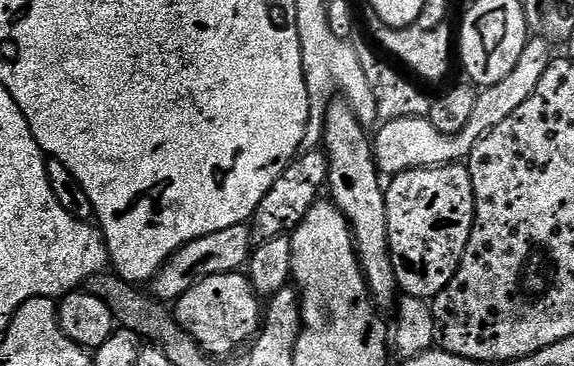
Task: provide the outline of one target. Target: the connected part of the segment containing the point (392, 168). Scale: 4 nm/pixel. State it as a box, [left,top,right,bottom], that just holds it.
[373,35,552,174]

